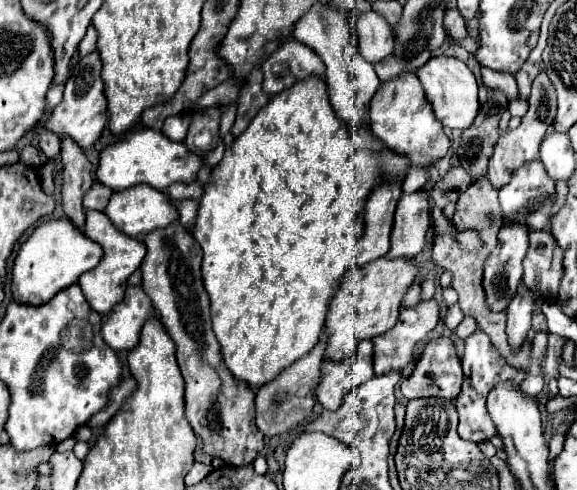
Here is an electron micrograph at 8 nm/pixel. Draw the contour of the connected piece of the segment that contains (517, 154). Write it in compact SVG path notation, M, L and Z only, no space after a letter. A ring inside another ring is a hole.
M540 73L534 83L532 83L532 95L528 99L530 107L528 107L528 113L522 117L522 125L514 131L508 131L504 133L496 147L494 147L494 153L490 157L490 165L488 165L488 177L490 177L490 183L494 185L494 189L502 189L510 177L512 177L512 169L518 169L518 165L524 165L524 163L530 163L534 159L538 159L538 149L540 149L540 143L546 135L546 129L548 129L548 123L552 123L554 119L554 113L556 113L556 91L554 91L554 85L550 83L548 75L546 73Z

